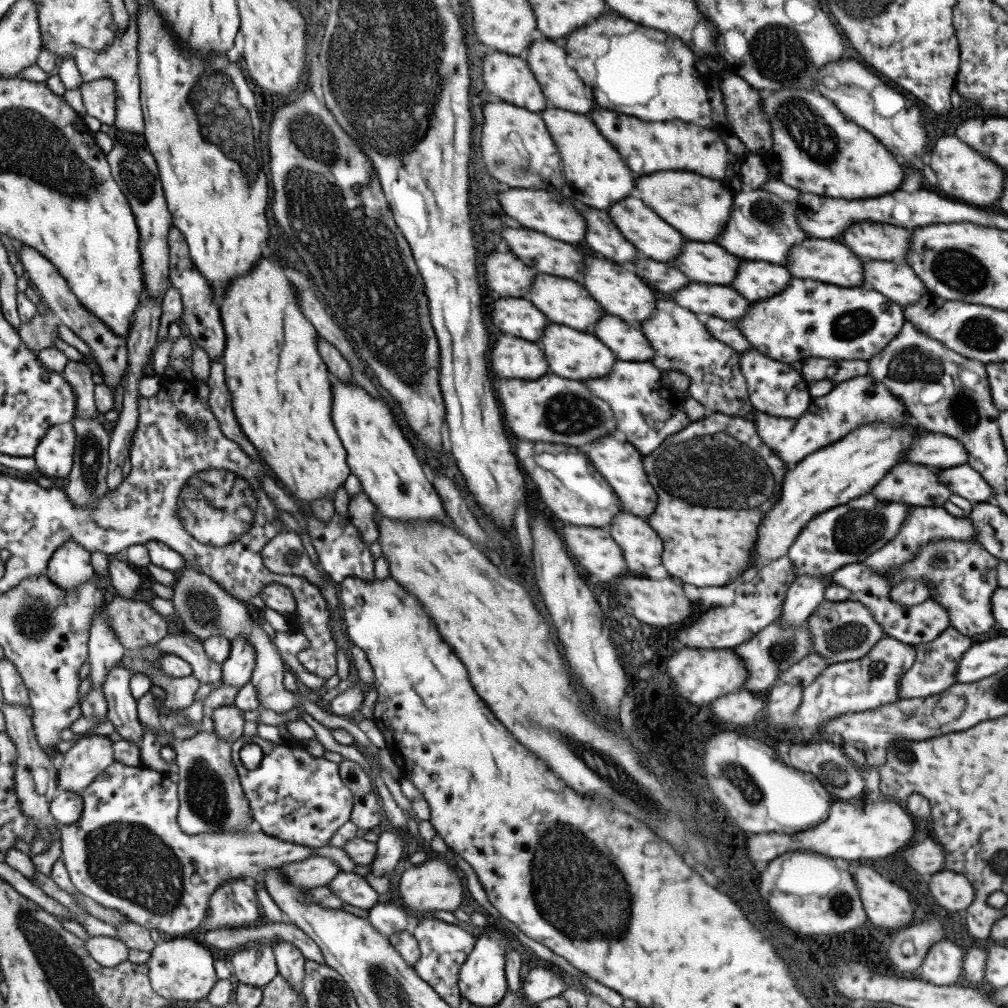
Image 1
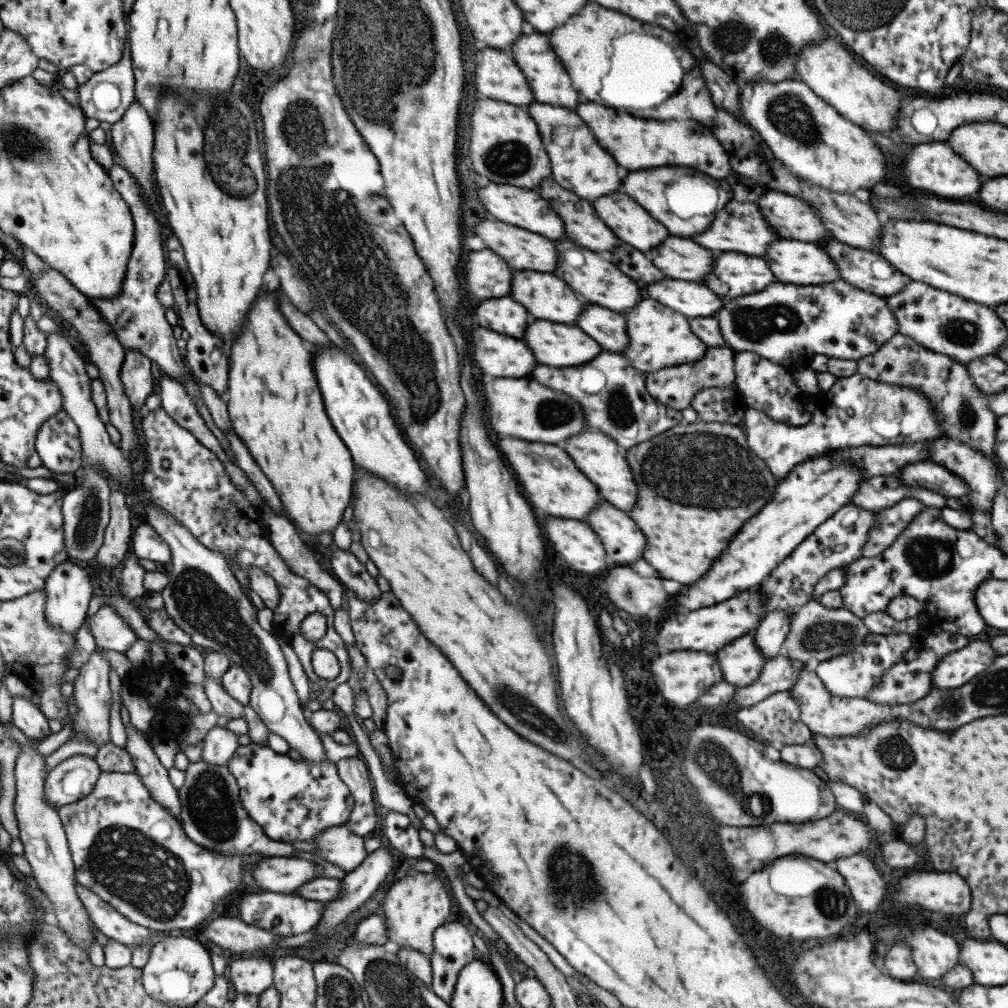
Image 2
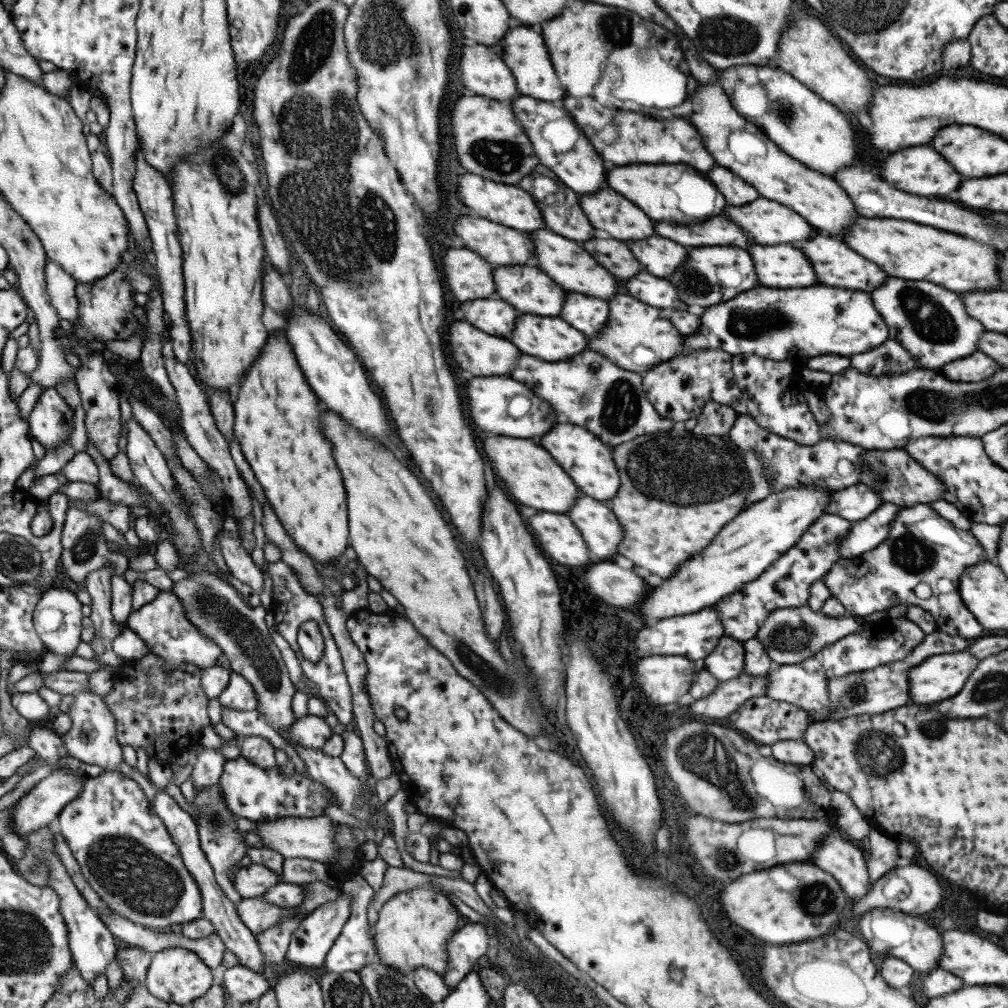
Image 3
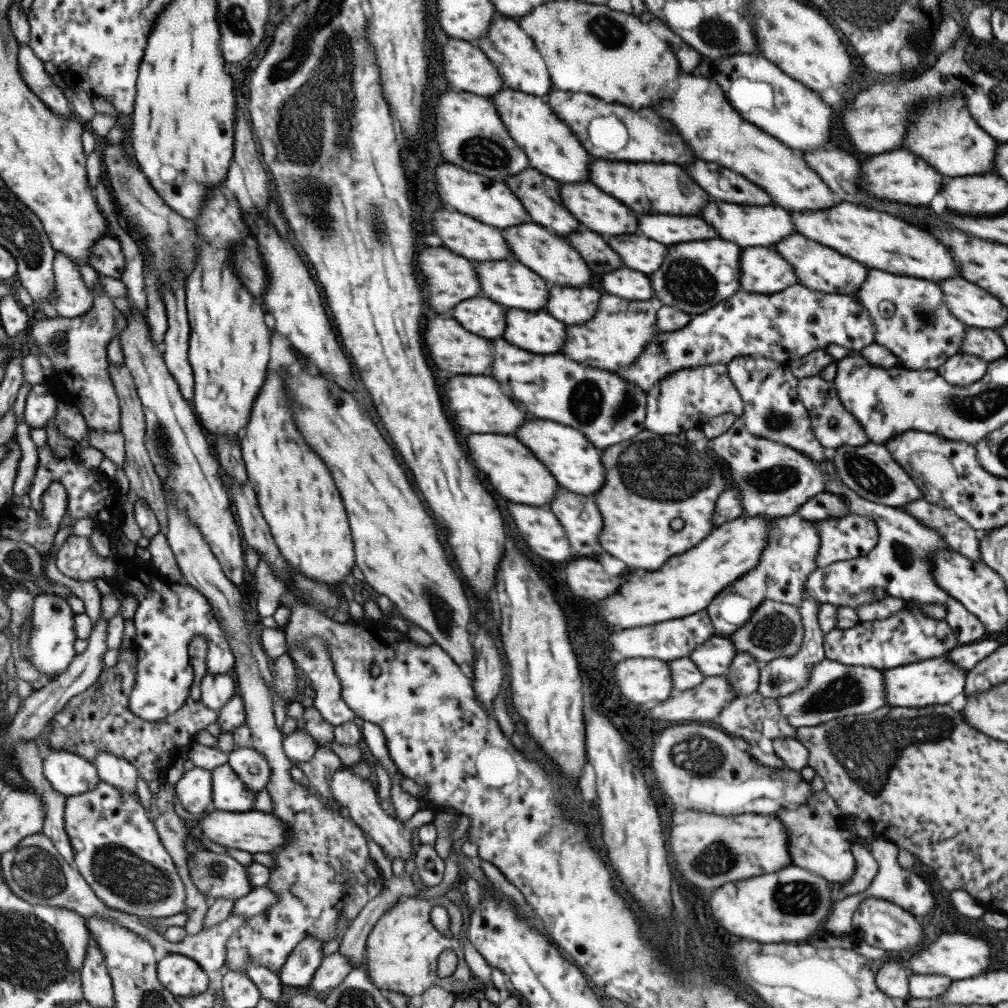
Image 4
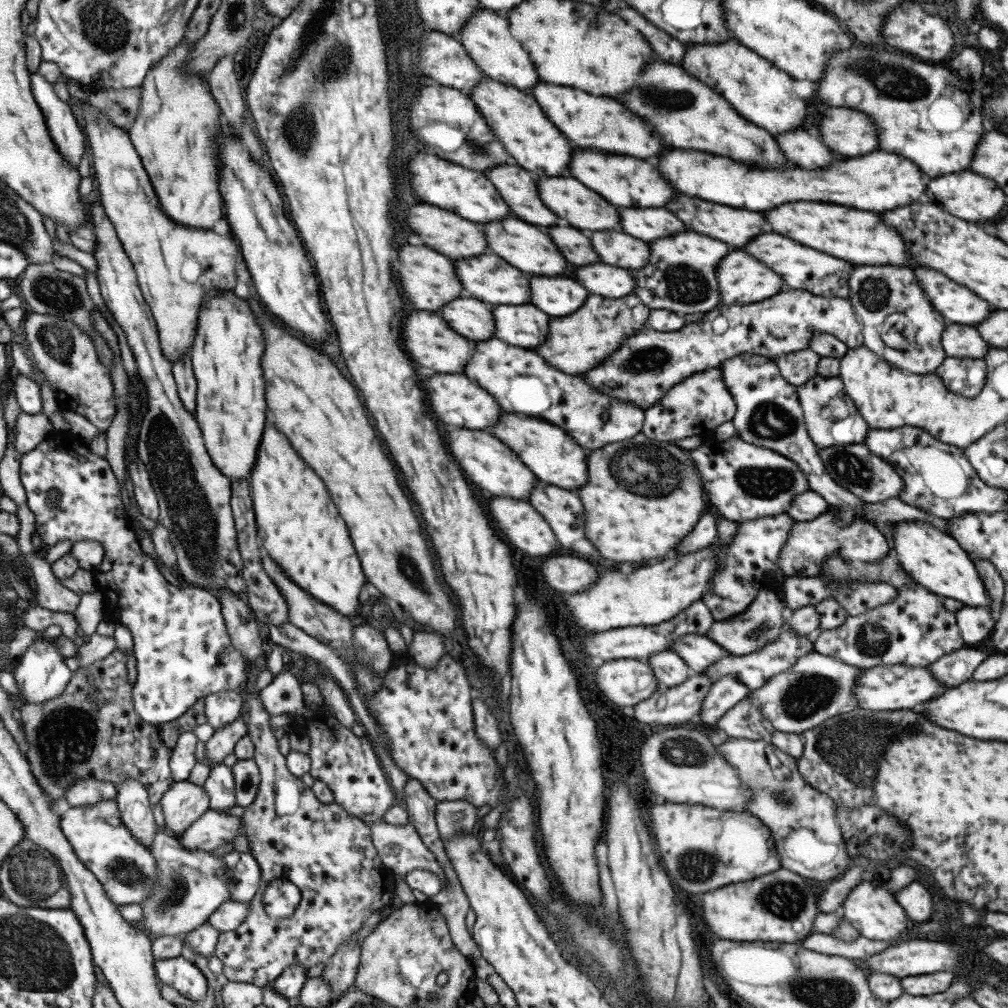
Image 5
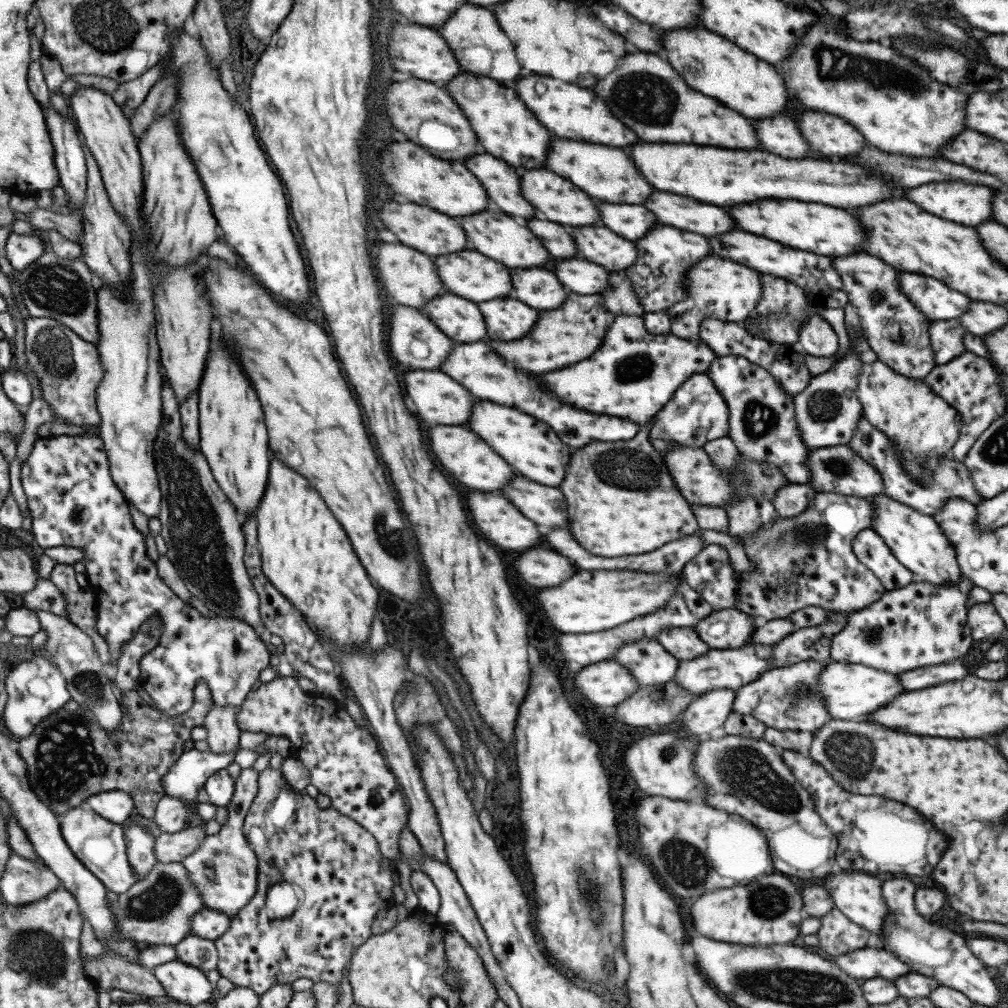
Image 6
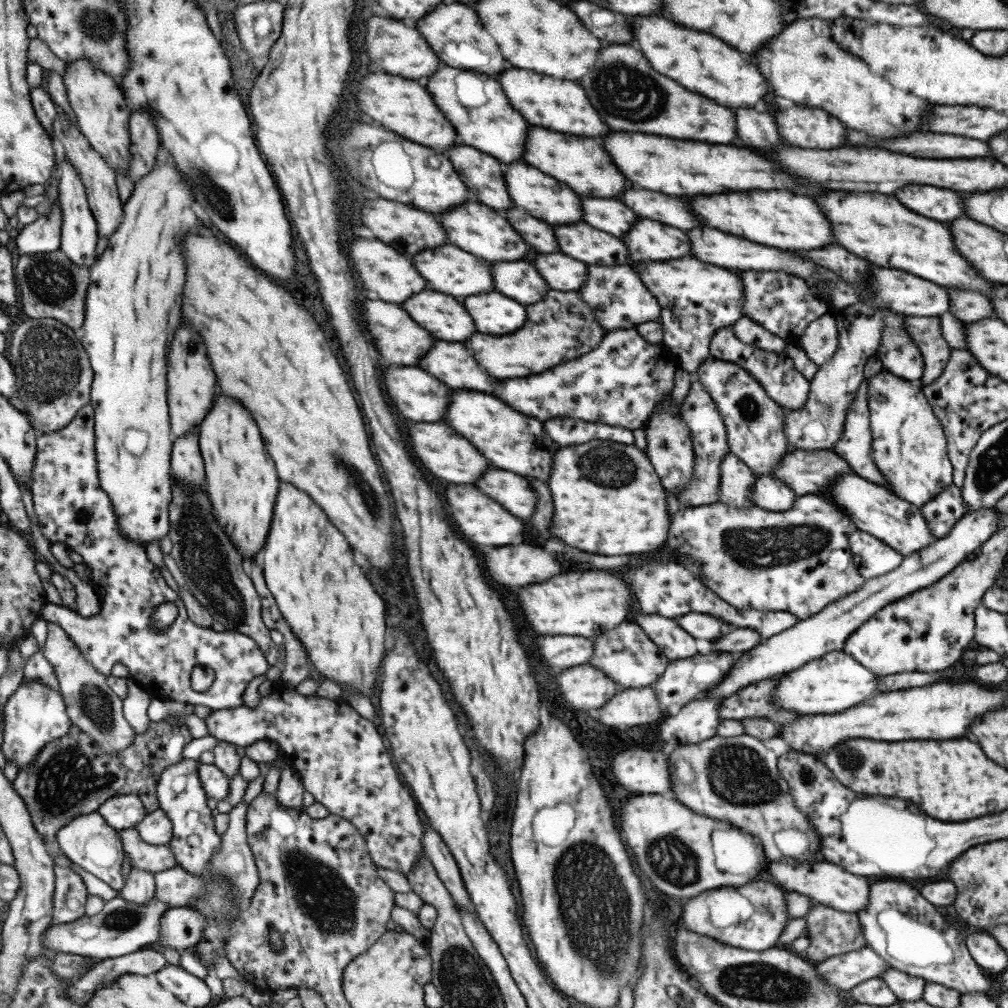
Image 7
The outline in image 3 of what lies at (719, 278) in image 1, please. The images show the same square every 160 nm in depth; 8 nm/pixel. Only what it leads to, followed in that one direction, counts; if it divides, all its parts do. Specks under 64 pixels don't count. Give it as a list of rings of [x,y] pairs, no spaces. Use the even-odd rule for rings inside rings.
[[[649,236],[641,242],[625,242],[627,248],[648,274],[665,279],[677,270],[685,260],[685,248],[677,242],[663,240],[659,236]]]

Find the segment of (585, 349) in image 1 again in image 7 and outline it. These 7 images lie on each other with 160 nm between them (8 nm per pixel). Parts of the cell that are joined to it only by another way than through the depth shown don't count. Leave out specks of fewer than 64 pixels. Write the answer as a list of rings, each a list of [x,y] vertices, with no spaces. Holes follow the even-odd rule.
[[[497,292],[463,298],[461,304],[471,316],[475,330],[483,334],[509,334],[525,322],[525,308]]]

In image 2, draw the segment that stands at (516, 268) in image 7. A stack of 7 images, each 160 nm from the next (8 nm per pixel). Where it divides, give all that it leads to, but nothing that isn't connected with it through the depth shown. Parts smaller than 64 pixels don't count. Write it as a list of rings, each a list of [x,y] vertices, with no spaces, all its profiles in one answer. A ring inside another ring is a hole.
[[[585,302],[577,315],[576,327],[581,328],[605,351],[619,353],[628,345],[625,319],[621,313]]]

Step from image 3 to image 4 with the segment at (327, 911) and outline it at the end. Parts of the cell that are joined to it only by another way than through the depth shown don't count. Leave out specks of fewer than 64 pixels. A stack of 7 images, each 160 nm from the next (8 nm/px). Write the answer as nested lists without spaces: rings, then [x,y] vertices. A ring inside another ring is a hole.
[[[312,936],[301,940],[287,955],[283,966],[277,972],[281,984],[306,988],[323,958],[322,944],[323,942]]]

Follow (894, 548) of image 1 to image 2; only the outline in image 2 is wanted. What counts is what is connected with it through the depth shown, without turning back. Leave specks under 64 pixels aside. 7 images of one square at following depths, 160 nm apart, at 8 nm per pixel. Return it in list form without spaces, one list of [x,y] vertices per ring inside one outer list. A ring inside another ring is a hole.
[[[902,498],[896,505],[876,511],[876,521],[861,547],[861,557],[873,558],[882,553],[923,507],[914,498]]]

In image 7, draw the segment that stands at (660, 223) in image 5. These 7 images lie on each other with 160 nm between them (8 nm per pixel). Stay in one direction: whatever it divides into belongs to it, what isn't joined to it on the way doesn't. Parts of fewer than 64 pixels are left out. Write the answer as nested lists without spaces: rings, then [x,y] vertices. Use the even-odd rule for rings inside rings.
[[[583,198],[581,212],[583,212],[583,220],[589,226],[597,230],[605,230],[607,234],[613,236],[625,234],[631,228],[631,224],[637,220],[637,216],[631,210],[627,210],[621,202],[609,198]]]

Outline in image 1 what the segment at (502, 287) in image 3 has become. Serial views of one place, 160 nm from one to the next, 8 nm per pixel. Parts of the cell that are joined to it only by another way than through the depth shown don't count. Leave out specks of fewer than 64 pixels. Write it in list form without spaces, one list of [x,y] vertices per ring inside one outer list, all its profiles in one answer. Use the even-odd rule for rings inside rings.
[[[535,274],[525,296],[526,298],[529,296],[529,302],[533,302],[533,306],[537,306],[537,310],[541,310],[549,322],[557,322],[557,324],[563,324],[563,326],[569,326],[581,332],[591,333],[592,326],[605,313],[601,305],[589,296],[579,281],[555,278],[549,274]]]

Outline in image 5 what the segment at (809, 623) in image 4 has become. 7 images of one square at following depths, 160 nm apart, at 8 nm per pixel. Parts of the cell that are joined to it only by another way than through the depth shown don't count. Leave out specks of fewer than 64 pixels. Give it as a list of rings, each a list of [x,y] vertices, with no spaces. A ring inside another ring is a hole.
[[[789,629],[779,636],[775,642],[771,642],[755,652],[743,656],[725,655],[723,658],[713,662],[713,665],[709,666],[709,668],[701,674],[707,675],[711,683],[715,683],[723,676],[735,677],[739,683],[744,684],[752,691],[764,685],[769,678],[776,677],[777,674],[783,674],[785,670],[789,670],[800,656],[810,653],[811,651],[813,651],[813,643],[809,641],[809,636],[795,635],[795,633]]]

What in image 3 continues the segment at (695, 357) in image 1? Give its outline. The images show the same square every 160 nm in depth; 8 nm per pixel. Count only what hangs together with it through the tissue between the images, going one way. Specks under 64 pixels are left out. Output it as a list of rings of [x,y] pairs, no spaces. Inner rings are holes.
[[[616,294],[608,300],[604,329],[597,333],[597,338],[587,338],[587,350],[604,356],[623,370],[643,374],[679,355],[683,341],[684,335],[669,322],[666,311],[639,302],[632,296]],[[706,402],[696,418],[696,433],[711,438],[713,436],[724,436],[729,432],[738,415],[738,412],[726,404]]]

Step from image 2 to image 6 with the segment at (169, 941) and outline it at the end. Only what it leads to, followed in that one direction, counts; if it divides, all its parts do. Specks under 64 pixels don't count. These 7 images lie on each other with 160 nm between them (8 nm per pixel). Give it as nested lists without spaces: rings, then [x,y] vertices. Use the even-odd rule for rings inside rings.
[[[171,960],[155,966],[154,977],[163,987],[165,995],[175,1001],[194,1007],[211,996],[213,984],[203,975],[204,971],[179,960]]]

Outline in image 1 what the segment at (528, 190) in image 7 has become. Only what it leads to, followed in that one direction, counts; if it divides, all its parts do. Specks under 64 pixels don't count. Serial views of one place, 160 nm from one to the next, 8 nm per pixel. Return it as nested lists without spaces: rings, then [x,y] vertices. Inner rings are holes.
[[[623,198],[621,202],[615,202],[613,206],[609,206],[607,210],[609,218],[613,220],[613,224],[617,226],[617,230],[621,232],[621,236],[631,242],[641,254],[645,254],[647,258],[659,262],[669,262],[679,254],[681,244],[685,242],[679,232],[675,232],[669,224],[665,224],[661,218],[657,218],[657,214],[653,214],[641,200],[637,198]]]

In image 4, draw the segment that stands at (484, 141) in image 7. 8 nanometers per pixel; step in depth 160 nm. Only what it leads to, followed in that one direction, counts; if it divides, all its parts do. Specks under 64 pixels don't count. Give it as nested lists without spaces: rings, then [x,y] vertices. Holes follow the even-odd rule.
[[[505,87],[488,98],[494,104],[509,137],[525,152],[529,167],[559,182],[581,182],[587,178],[587,152],[581,148],[569,128],[560,119],[557,120],[555,114],[547,108],[547,104],[543,104],[544,98],[521,94]]]

